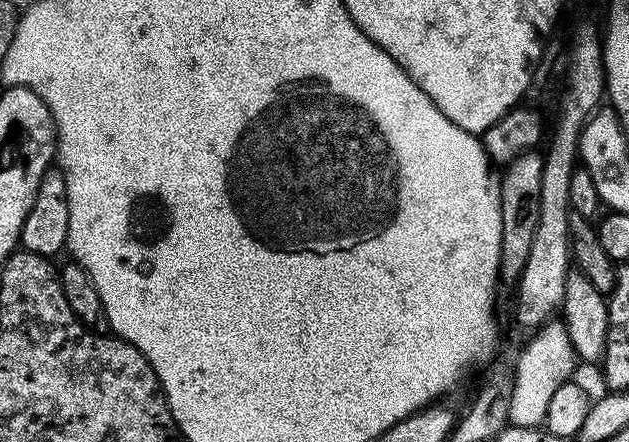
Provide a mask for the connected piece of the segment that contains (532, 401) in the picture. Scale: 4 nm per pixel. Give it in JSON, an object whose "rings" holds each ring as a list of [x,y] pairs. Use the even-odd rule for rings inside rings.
{"rings":[[[551,319],[533,334],[518,357],[518,370],[512,376],[510,391],[510,421],[516,425],[537,425],[544,422],[548,403],[556,389],[571,380],[576,358],[568,339],[568,331],[561,320]]]}

